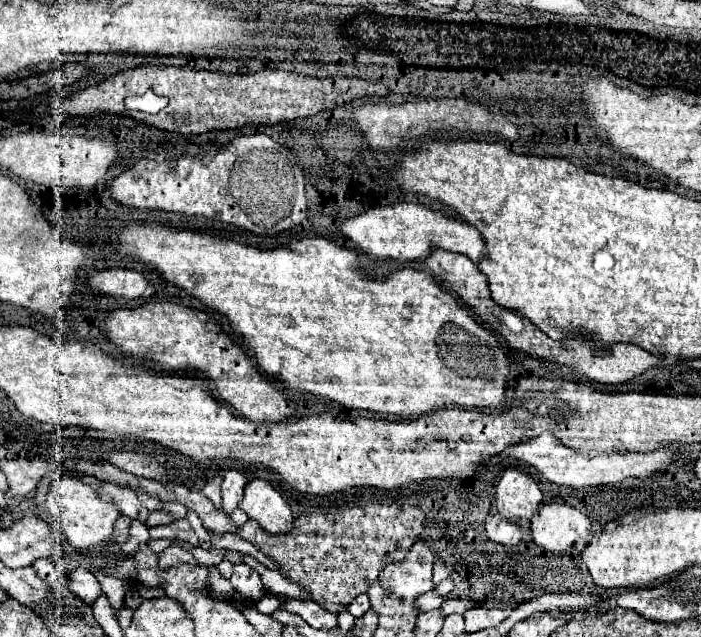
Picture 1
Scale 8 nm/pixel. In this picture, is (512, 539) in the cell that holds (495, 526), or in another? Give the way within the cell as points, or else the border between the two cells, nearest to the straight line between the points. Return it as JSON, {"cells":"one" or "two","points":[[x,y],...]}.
{"cells":"one","points":[[500,536]]}

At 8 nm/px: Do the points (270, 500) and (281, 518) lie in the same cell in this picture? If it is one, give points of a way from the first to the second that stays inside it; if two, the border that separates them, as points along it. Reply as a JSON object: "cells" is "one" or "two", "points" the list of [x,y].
{"cells":"one","points":[[278,509]]}

